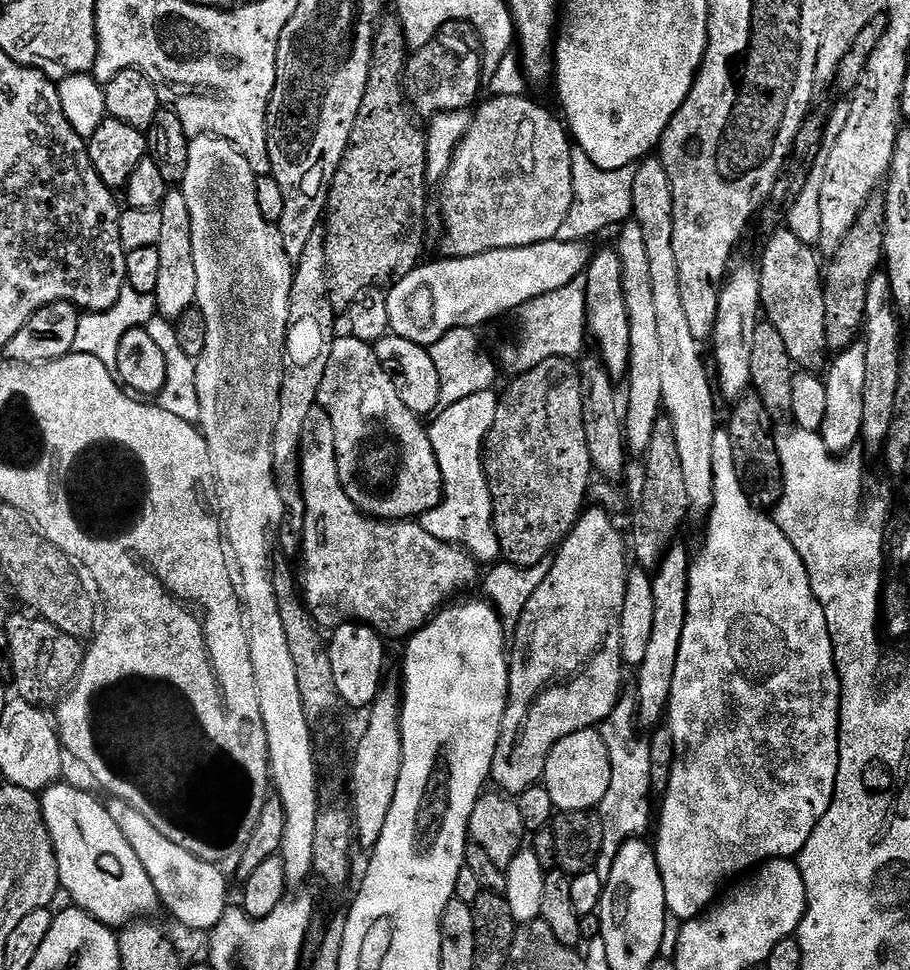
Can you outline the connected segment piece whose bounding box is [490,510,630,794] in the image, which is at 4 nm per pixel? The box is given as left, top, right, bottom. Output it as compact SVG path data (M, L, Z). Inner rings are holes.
M585 511L564 537L555 553L553 568L522 610L510 644L508 705L490 777L491 783L504 794L518 794L541 783L553 746L578 730L599 726L622 695L620 683L626 665L620 658L620 623L630 560L626 555L625 533L616 529L607 511L595 511Z

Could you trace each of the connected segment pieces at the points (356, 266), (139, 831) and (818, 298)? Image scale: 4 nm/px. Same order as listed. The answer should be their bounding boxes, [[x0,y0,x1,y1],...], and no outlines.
[[326,14,430,309],[106,799,230,930],[758,226,830,374]]

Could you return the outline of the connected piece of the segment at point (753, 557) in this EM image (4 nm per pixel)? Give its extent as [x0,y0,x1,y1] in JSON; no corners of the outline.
[654,430,840,922]

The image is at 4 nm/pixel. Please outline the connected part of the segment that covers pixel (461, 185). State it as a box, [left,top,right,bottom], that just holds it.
[439,94,574,258]

